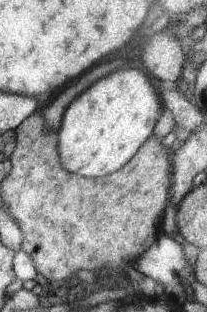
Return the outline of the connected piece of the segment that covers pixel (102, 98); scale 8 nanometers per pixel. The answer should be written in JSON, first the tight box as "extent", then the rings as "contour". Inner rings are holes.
{"extent":[58,69,162,178],"contour":[[[120,69],[85,89],[66,109],[59,130],[58,151],[64,169],[85,178],[104,177],[126,165],[142,144],[153,135],[154,125],[162,115],[159,86],[150,81],[144,69]]]}

